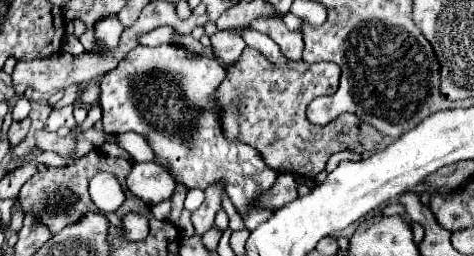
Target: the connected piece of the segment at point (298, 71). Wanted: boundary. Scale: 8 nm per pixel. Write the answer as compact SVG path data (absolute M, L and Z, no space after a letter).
M245 47L241 57L225 69L227 77L217 87L215 103L219 107L219 123L227 139L251 145L261 153L273 169L299 173L315 179L325 169L327 159L343 149L367 153L373 151L383 135L379 131L363 131L361 119L347 115L347 121L335 121L317 127L307 121L305 109L319 95L333 95L339 85L341 69L335 63L305 63L287 61L285 65L271 63L257 49Z

